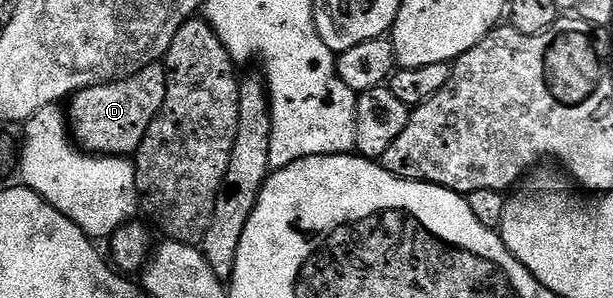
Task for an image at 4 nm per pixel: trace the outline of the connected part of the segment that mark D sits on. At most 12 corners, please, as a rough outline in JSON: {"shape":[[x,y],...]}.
{"shape":[[167,70],[90,85],[66,106],[92,155],[130,158],[161,111]]}

